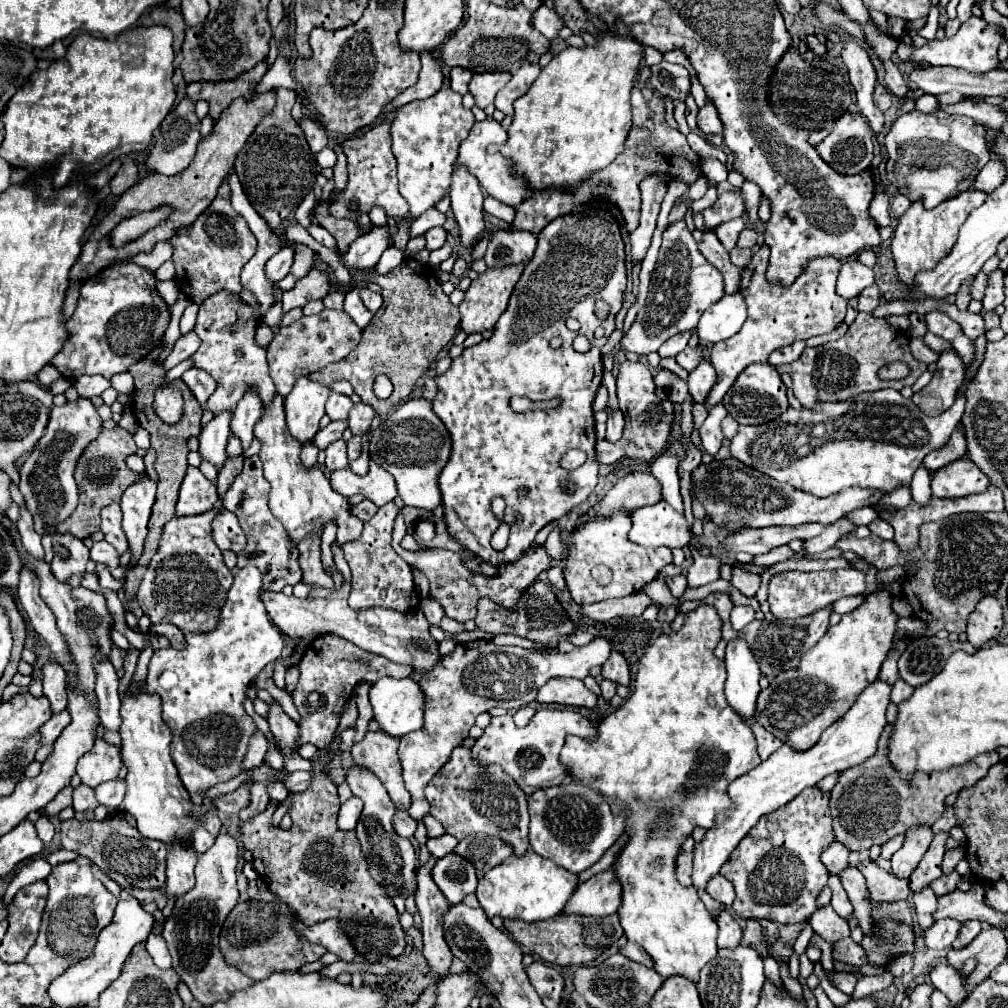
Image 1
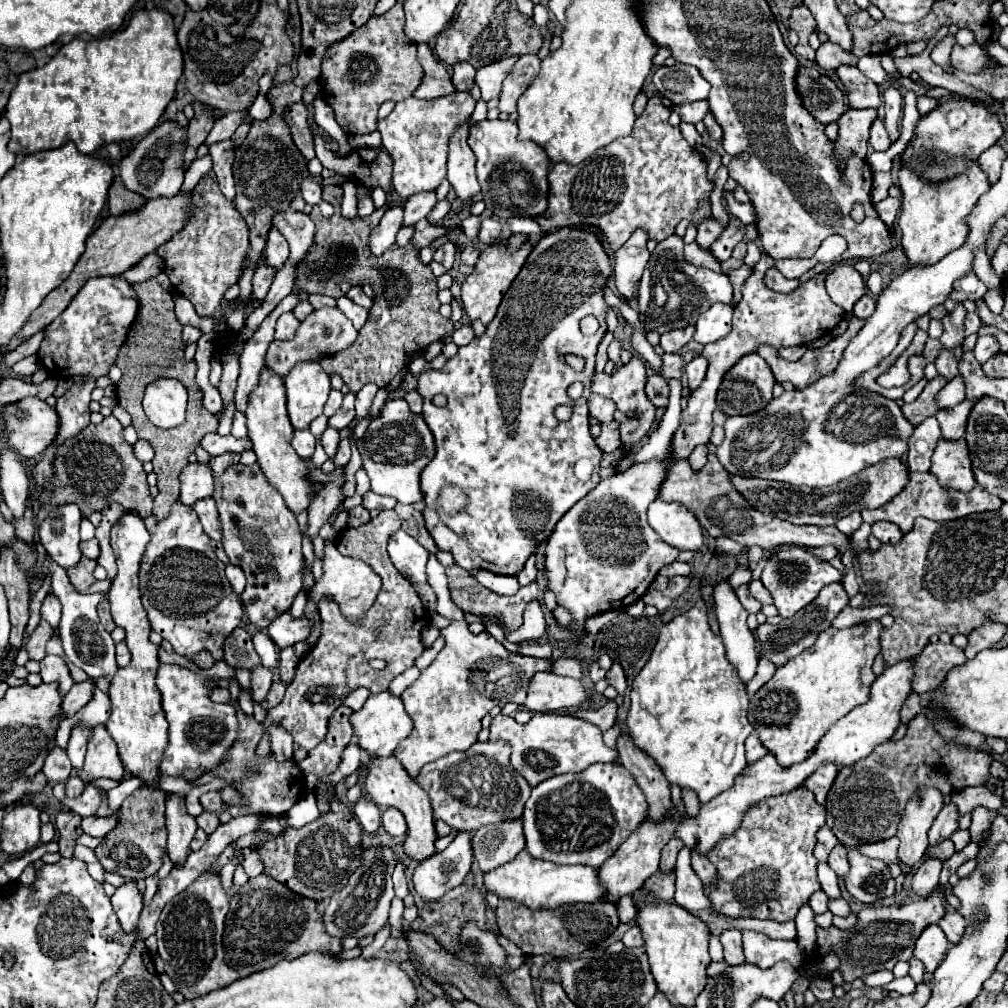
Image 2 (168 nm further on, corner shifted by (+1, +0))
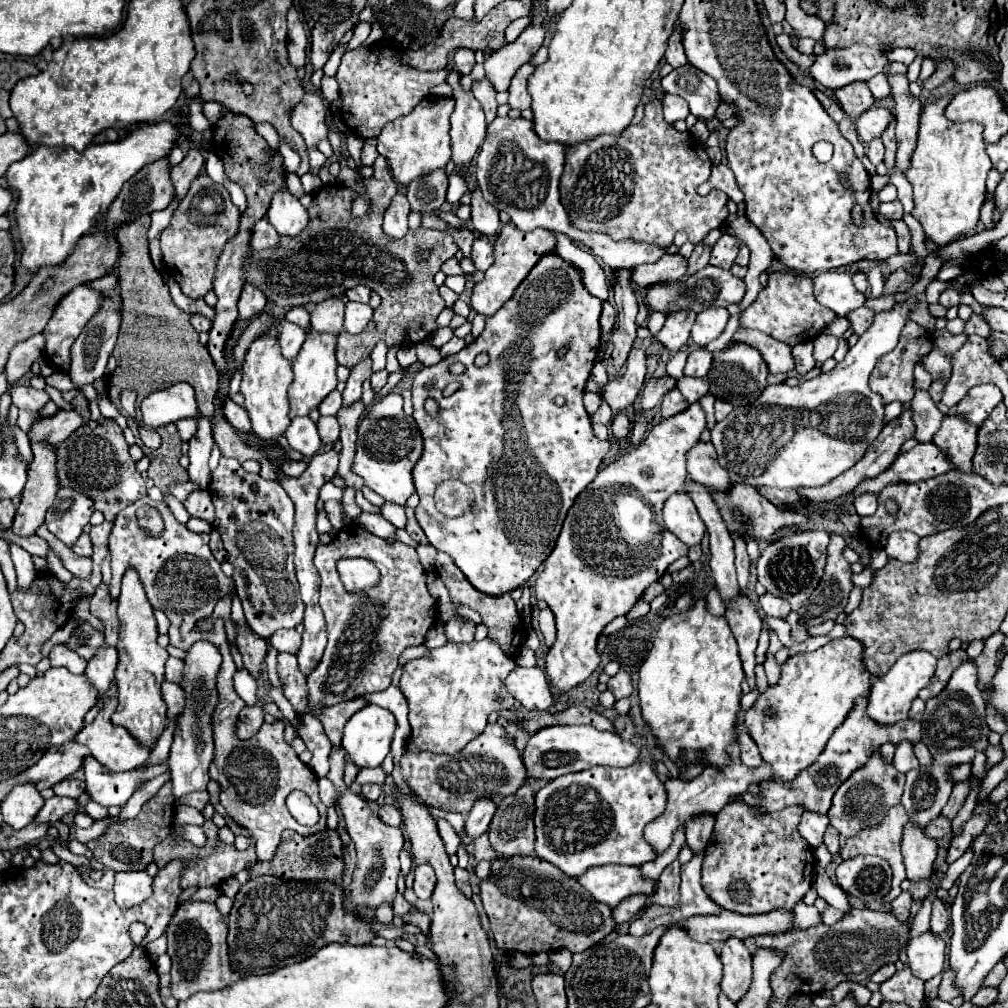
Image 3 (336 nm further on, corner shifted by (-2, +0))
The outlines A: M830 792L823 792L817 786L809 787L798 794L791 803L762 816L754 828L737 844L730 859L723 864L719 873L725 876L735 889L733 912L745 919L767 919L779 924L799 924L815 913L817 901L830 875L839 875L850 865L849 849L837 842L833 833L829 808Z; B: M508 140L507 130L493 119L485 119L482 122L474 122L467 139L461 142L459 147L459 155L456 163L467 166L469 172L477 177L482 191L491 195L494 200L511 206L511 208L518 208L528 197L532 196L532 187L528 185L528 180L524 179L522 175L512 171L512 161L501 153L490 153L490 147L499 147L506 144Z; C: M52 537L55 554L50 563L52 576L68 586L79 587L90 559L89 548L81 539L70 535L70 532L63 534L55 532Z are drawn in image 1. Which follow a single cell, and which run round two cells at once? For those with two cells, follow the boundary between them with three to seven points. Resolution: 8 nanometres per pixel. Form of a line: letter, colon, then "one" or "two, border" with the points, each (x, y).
A: two, border (834, 840), (822, 850), (819, 857), (823, 866), (830, 874)
B: one
C: one

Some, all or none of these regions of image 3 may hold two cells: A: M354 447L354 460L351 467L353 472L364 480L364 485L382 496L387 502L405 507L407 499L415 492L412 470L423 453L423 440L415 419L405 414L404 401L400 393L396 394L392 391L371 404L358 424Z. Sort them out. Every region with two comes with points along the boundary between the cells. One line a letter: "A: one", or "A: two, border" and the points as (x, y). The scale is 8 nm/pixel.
A: one

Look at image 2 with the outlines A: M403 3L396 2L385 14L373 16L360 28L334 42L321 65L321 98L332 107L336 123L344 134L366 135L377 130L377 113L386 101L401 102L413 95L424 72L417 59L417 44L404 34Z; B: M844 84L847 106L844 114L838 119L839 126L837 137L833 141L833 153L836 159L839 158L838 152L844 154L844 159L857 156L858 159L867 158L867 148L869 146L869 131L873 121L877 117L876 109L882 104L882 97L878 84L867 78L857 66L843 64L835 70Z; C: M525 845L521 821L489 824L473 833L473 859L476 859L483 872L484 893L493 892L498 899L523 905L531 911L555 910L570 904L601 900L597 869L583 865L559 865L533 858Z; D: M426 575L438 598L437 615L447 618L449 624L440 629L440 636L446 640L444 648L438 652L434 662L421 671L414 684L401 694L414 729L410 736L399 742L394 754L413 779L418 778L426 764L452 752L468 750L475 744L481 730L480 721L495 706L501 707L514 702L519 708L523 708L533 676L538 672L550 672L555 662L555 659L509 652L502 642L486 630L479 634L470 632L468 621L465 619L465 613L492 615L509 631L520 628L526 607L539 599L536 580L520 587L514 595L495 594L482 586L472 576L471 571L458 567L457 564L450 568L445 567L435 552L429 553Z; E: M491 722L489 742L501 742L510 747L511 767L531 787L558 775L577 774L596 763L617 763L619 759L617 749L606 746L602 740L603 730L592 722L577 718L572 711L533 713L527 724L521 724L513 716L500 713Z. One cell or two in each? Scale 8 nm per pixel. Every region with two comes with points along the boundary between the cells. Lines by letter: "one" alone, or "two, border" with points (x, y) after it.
A: one
B: two, border (847, 106), (861, 108), (875, 109)
C: two, border (524, 849), (511, 860), (483, 873)
D: two, border (447, 568), (449, 597), (464, 613)
E: one

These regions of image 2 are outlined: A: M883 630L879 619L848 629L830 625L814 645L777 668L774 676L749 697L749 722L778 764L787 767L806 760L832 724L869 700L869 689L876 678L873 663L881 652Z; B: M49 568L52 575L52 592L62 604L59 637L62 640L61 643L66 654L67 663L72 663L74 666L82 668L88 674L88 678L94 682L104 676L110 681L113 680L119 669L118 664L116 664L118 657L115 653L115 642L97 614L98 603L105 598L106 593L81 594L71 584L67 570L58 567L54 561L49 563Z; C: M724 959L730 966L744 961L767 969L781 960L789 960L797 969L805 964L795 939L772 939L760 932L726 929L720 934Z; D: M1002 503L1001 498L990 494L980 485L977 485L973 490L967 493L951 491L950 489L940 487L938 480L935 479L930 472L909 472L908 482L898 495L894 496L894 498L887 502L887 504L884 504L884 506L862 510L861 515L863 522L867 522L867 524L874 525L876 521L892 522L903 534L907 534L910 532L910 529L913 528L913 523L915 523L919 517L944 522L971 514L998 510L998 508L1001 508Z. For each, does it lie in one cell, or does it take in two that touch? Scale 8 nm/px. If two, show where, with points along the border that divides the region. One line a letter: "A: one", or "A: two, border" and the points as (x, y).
A: one
B: one
C: two, border (741, 931), (742, 953), (745, 960)
D: one

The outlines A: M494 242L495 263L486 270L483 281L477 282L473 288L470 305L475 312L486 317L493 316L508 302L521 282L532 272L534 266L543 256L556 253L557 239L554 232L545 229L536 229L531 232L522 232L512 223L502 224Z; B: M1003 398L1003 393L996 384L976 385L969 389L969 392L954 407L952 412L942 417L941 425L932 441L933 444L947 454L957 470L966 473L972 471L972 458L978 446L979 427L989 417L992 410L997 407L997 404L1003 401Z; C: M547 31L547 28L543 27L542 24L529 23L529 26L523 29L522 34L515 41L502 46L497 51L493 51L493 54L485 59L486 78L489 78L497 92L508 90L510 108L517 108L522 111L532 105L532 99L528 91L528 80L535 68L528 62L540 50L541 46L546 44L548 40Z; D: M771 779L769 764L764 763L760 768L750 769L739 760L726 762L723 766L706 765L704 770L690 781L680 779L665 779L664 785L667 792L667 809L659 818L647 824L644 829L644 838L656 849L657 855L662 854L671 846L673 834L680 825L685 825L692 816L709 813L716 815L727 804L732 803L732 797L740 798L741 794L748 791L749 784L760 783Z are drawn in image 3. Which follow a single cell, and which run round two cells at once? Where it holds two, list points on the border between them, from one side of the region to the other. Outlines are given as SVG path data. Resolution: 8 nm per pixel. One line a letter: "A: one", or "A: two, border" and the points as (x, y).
A: one
B: two, border (952, 412), (960, 413), (966, 419), (979, 426)
C: two, border (527, 63), (512, 76), (508, 89)
D: one

